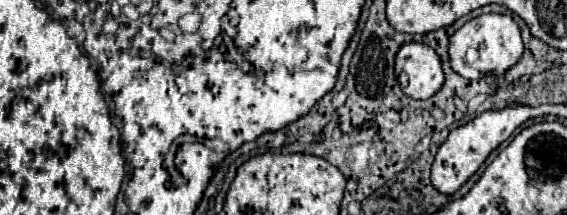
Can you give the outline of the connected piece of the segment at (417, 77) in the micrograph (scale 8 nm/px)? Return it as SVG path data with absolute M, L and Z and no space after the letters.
M411 42L399 48L395 56L395 72L405 72L409 76L405 94L415 100L431 98L443 88L445 82L437 52L431 46L419 42Z

